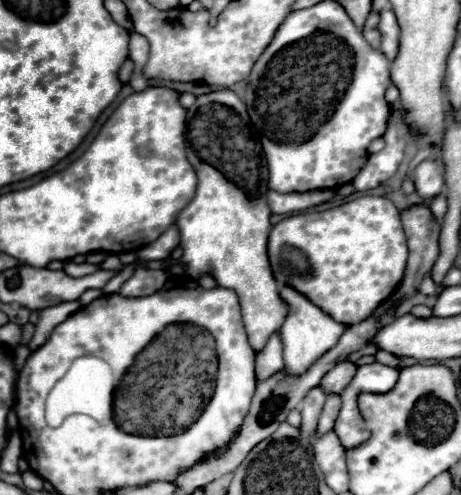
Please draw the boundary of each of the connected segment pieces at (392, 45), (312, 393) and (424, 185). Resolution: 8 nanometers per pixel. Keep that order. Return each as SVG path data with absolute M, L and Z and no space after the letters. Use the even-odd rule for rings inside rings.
M382 11L380 17L382 17L380 25L378 25L378 29L382 33L380 51L386 55L388 61L394 61L396 53L398 53L398 47L400 47L400 27L398 27L392 11Z
M314 387L308 391L308 395L304 397L302 405L300 405L300 411L302 411L302 431L306 435L312 435L314 429L316 429L316 421L318 421L318 415L322 411L322 405L324 405L324 399L326 393L320 389L320 387Z
M426 159L414 169L412 179L420 197L424 199L436 197L438 193L442 193L444 187L444 165L440 165L440 161Z

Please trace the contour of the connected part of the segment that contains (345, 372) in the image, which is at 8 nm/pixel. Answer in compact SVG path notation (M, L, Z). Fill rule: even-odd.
M342 361L324 375L324 379L320 381L320 387L326 393L340 393L350 383L354 373L356 373L356 365L352 361Z

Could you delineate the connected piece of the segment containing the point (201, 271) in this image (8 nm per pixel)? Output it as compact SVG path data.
M230 89L212 91L196 99L186 119L188 143L194 149L188 148L187 157L198 175L200 191L196 187L196 195L180 211L176 227L180 231L180 247L184 251L180 263L186 265L186 273L192 279L212 275L220 287L238 293L248 343L256 353L260 353L270 335L284 323L288 305L280 301L278 285L268 261L266 243L272 227L272 213L266 199L265 177L268 172L267 167L262 166L260 175L262 157L258 152L262 152L262 146L256 146L256 141L248 141L248 123L246 105Z

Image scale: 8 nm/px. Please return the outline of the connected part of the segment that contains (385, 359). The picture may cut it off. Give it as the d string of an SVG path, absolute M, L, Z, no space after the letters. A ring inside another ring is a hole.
M378 351L374 357L376 357L376 361L378 361L378 363L390 365L390 367L394 367L398 370L402 368L401 359L396 355L392 355L392 353L388 353L388 351Z

